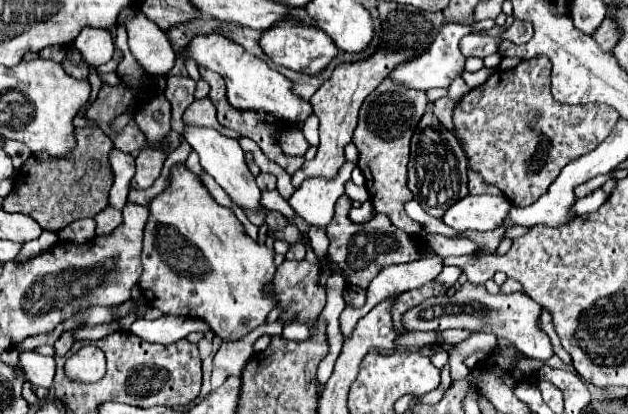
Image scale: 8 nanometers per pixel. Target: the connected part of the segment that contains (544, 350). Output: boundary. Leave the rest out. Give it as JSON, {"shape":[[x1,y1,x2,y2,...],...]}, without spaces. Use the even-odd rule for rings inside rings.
{"shape":[[465,283,455,295,435,295,425,299,423,303,407,309,401,317,405,331,445,331,445,329,467,329,475,333,493,333,497,339,507,339,513,343,515,349,519,349,523,355,547,361,553,355,553,345,549,341,549,335,539,327,541,311,535,309,537,303,525,295,525,293,511,293,511,295,491,295,485,291,485,287,473,287,471,283]]}

